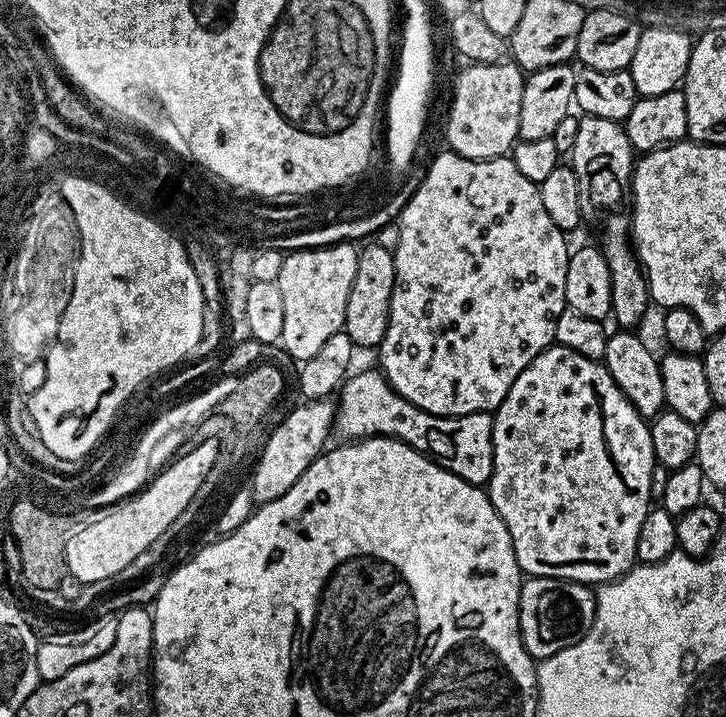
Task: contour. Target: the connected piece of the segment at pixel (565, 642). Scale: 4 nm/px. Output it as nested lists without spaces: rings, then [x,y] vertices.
[[[545,576],[527,577],[520,585],[519,630],[527,653],[537,662],[553,657],[560,650],[568,649],[580,641],[592,629],[595,617],[596,595],[589,585]]]

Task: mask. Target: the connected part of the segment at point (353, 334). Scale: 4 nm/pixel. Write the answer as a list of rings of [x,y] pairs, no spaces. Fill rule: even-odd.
[[[377,242],[361,247],[358,252],[358,270],[354,274],[354,286],[350,286],[350,298],[346,302],[346,318],[343,331],[357,349],[379,349],[388,329],[390,298],[396,277],[396,257],[390,250],[383,249]]]

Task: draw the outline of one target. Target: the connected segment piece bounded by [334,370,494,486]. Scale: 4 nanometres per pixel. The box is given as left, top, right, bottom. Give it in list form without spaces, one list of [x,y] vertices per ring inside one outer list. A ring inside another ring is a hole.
[[[379,370],[373,372],[360,372],[349,375],[339,389],[338,403],[336,404],[337,433],[344,435],[343,439],[348,442],[367,440],[370,436],[393,436],[395,440],[402,440],[414,450],[433,460],[438,466],[450,470],[458,478],[477,486],[484,486],[492,478],[492,426],[494,416],[492,412],[475,412],[465,416],[435,416],[421,408],[415,408],[406,398],[402,398],[392,387],[384,373]]]

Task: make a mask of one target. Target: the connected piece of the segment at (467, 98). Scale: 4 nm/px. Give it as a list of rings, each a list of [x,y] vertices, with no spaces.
[[[515,63],[467,65],[468,69],[456,80],[456,89],[452,92],[452,109],[448,112],[448,144],[451,151],[472,160],[488,160],[507,157],[517,143],[518,114],[522,110],[522,90],[525,73]]]

